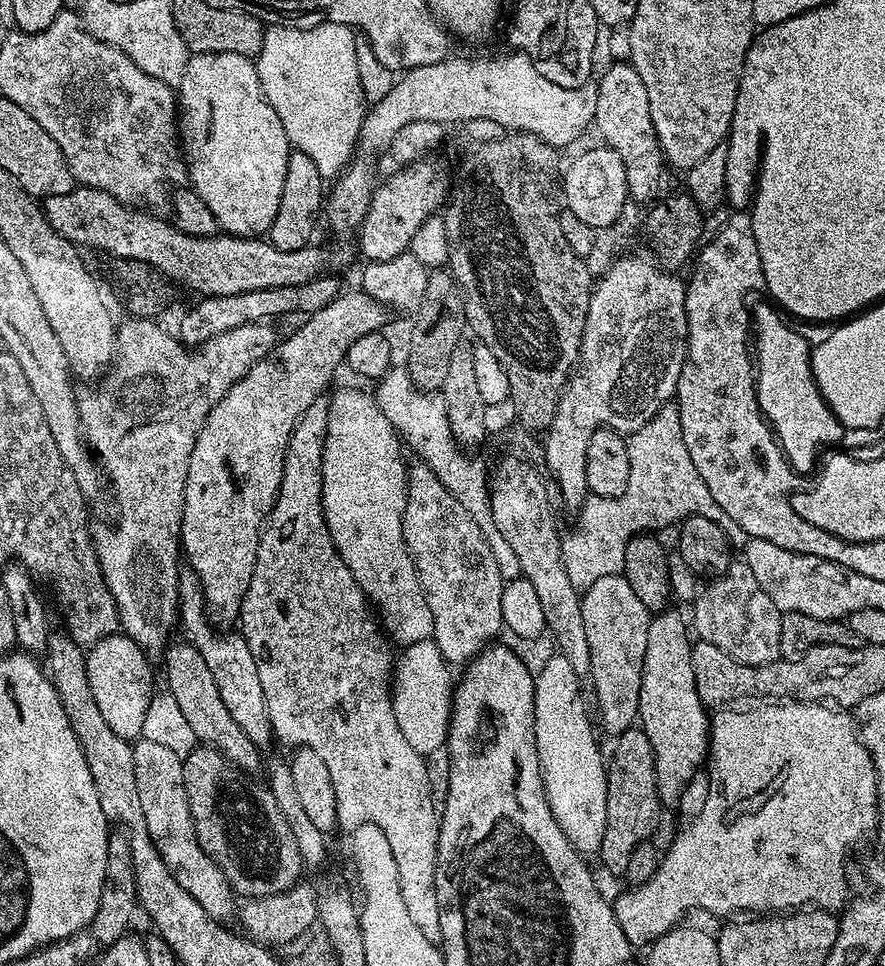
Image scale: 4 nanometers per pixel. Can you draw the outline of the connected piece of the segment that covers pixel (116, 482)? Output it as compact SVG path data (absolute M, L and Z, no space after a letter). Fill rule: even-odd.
M128 318L124 325L121 323L116 329L116 354L106 375L95 386L89 387L92 388L89 392L81 391L76 401L80 415L82 439L98 457L98 463L103 468L107 483L110 485L110 492L116 495L116 528L100 528L95 529L94 532L94 547L96 557L100 560L100 575L106 582L106 586L116 603L123 635L129 636L146 654L163 653L170 643L168 635L171 634L172 627L177 627L178 624L180 573L182 571L180 523L184 517L184 487L188 477L190 454L194 454L194 442L200 437L200 431L204 428L210 410L214 410L214 406L228 393L230 386L234 386L234 382L241 380L250 370L250 366L254 366L259 360L266 358L266 354L278 343L278 335L276 336L275 330L272 329L273 325L268 322L261 322L259 324L234 326L234 330L226 330L226 334L218 334L206 343L189 350L173 333L172 337L166 329L159 328L156 324L159 323L152 318Z

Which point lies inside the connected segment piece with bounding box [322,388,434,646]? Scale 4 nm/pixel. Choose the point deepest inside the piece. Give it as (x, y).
(364, 480)

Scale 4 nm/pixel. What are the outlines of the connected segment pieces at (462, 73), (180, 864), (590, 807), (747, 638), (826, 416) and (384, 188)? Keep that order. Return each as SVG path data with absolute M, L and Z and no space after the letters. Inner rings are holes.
M514 50L508 55L501 60L453 57L430 66L407 69L395 81L390 94L367 109L361 124L359 147L368 152L387 149L402 126L421 121L451 126L459 120L490 119L507 130L534 134L557 150L564 150L587 128L593 127L598 106L595 83L577 88L558 86L538 74L534 62L524 52Z
M143 738L132 744L134 754L134 779L138 782L138 799L142 802L142 814L146 814L146 830L162 856L162 862L178 878L178 886L196 899L198 906L210 914L210 918L221 922L235 917L238 900L228 885L222 870L202 850L196 837L190 806L184 785L184 761L166 746ZM236 899L236 900L235 900Z
M553 654L541 666L540 672L538 668L535 678L534 738L550 810L558 826L562 826L562 834L566 834L577 852L599 853L602 834L606 834L608 769L605 753L600 753L600 748L596 745L597 729L593 717L592 720L588 717L580 679L578 674L574 674L568 659L559 654Z
M734 562L726 574L715 577L708 589L701 591L691 605L690 624L700 640L718 646L730 658L743 664L753 664L755 668L772 664L781 659L778 646L778 626L782 615L778 606L770 602L770 594L758 586L758 578L743 562Z
M760 304L757 308L755 305L750 312L750 328L754 333L756 397L776 443L788 459L788 465L793 472L803 474L817 467L816 455L820 448L838 443L846 435L846 429L816 385L811 370L813 345L783 320L785 317L779 307L768 304Z
M423 158L415 163L401 167L400 172L396 172L388 181L381 183L372 201L368 207L368 213L364 215L364 221L360 223L358 229L358 237L360 236L360 248L358 244L358 252L365 257L365 261L386 262L386 258L398 258L398 254L409 251L414 234L418 234L418 230L422 226L422 222L426 222L434 215L437 215L438 209L445 203L446 197L450 192L450 180L444 177L444 172L436 164L431 164L428 158Z

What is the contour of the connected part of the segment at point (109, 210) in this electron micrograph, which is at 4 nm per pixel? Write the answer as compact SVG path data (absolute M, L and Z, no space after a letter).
M73 187L70 194L58 194L47 197L43 201L44 216L48 225L58 236L68 240L71 244L84 248L97 248L100 252L112 256L116 260L137 260L146 262L157 272L168 277L169 281L177 285L185 284L188 288L200 292L201 297L229 296L230 294L246 294L250 290L270 290L282 286L302 286L314 278L325 275L329 270L336 270L339 264L348 264L354 256L354 248L344 242L341 248L299 248L298 250L278 250L271 242L264 238L249 238L246 236L229 236L217 234L214 236L191 236L177 228L175 223L155 220L147 211L135 206L123 204L97 188Z

